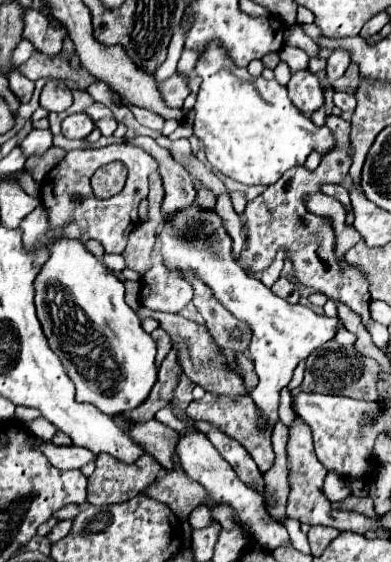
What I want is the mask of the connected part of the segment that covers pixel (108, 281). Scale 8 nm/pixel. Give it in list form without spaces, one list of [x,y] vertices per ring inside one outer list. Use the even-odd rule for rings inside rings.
[[[37,206],[21,222],[21,232],[25,250],[31,254],[39,248],[39,242],[47,240],[49,260],[33,282],[37,318],[51,350],[61,358],[69,378],[75,382],[77,402],[95,404],[107,416],[129,414],[149,396],[157,380],[157,366],[155,342],[141,328],[135,310],[125,302],[123,282],[81,240],[51,238],[49,212],[43,206]]]

